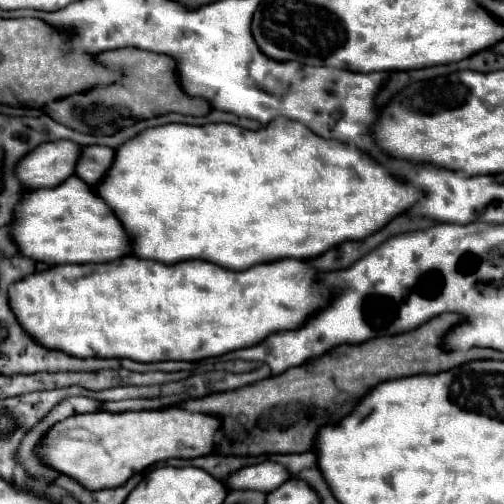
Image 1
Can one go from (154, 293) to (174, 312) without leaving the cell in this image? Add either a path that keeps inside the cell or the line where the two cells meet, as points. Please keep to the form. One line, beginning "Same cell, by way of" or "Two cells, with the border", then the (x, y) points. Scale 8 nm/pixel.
Same cell, by way of (164, 303)

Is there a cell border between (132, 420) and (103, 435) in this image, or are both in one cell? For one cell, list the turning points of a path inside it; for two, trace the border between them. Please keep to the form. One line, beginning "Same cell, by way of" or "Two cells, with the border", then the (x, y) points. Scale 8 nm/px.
Same cell, by way of (104, 430)

